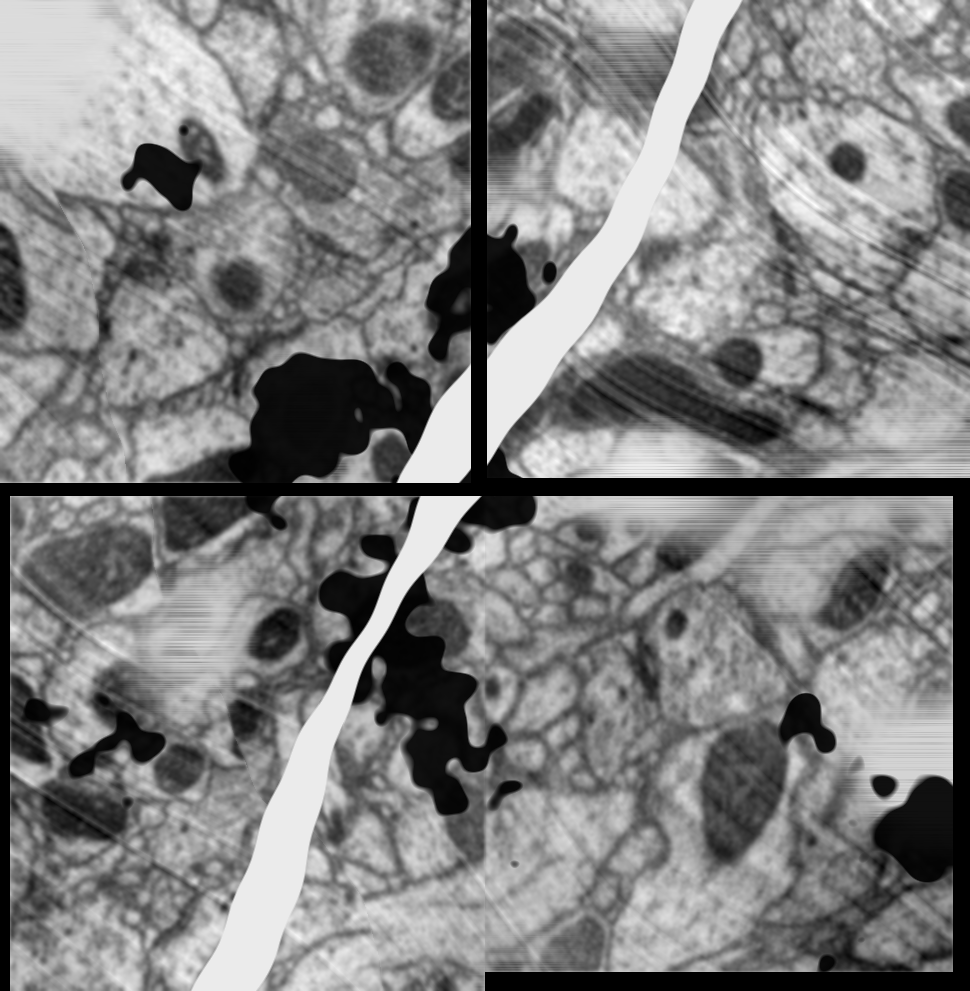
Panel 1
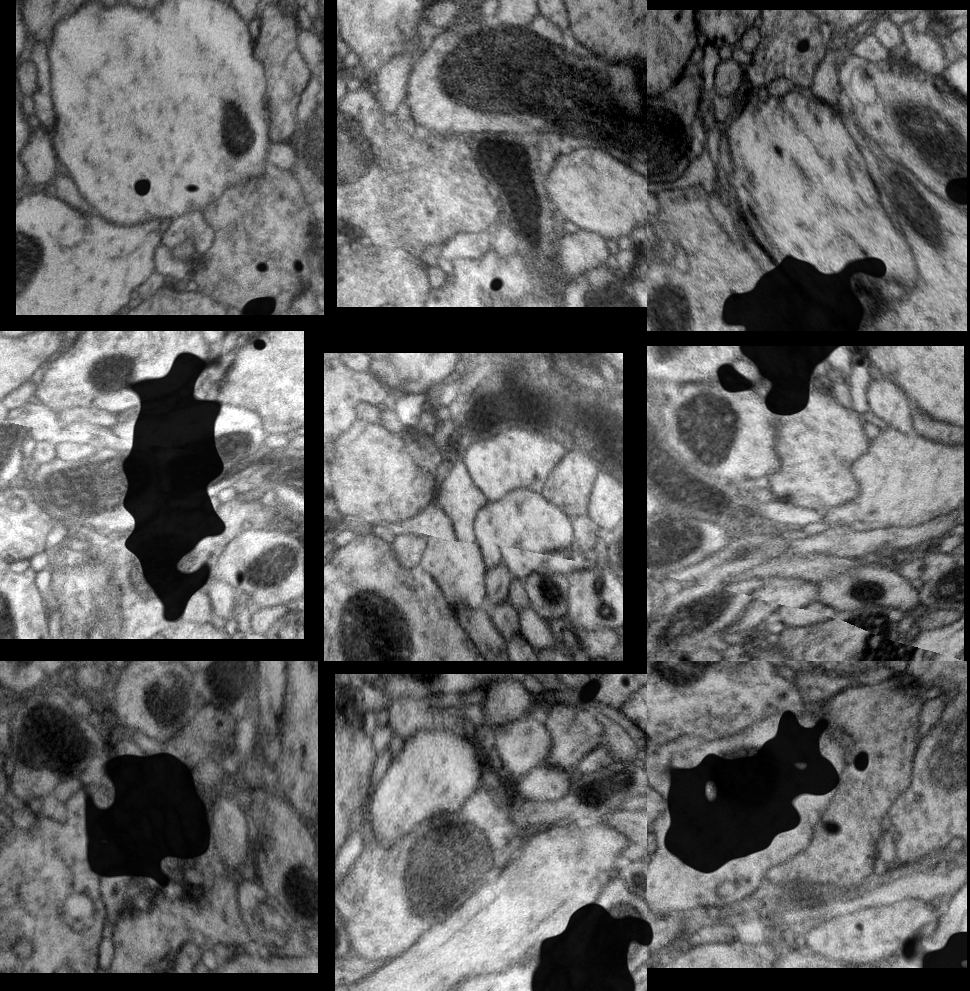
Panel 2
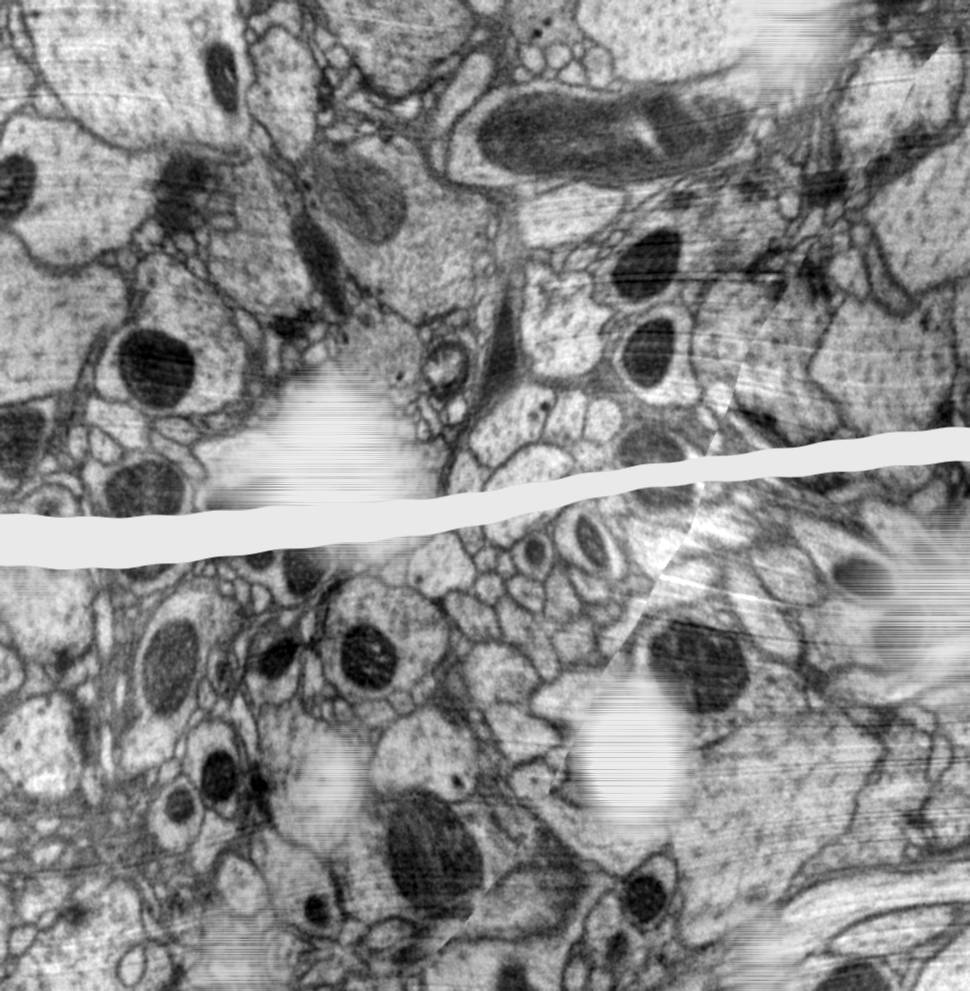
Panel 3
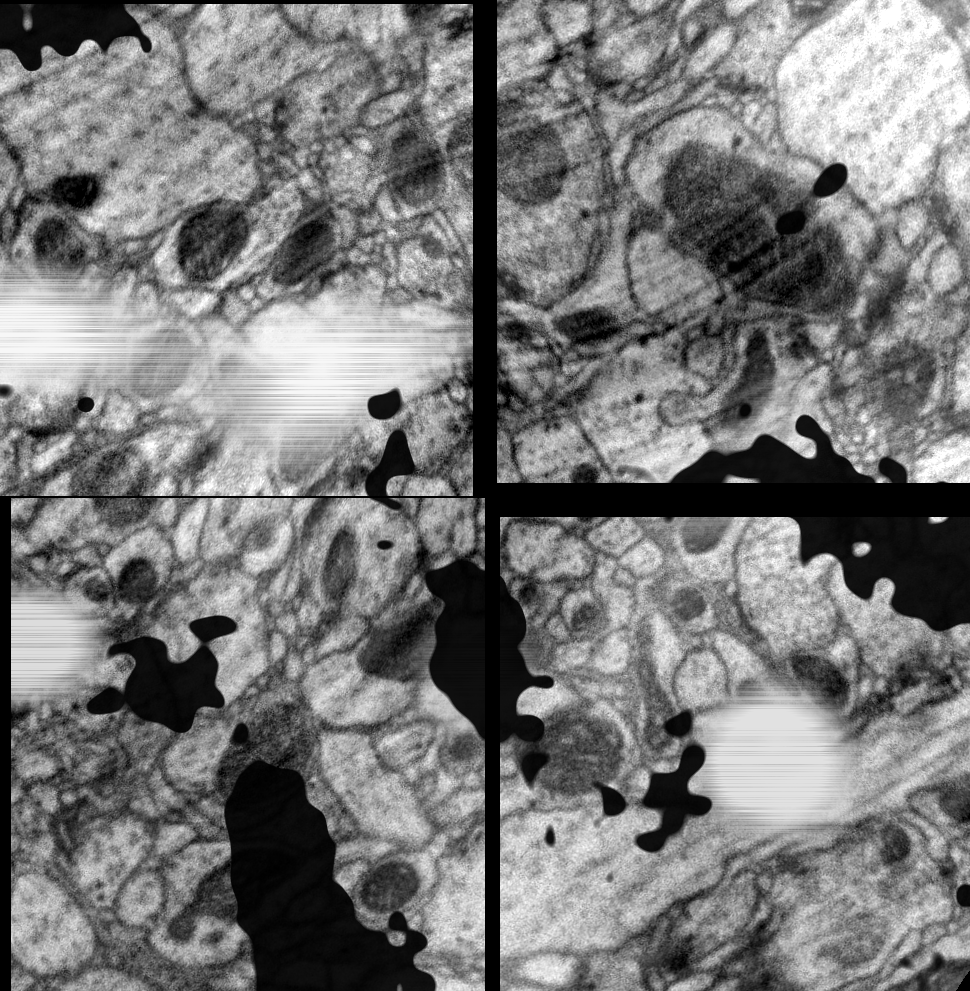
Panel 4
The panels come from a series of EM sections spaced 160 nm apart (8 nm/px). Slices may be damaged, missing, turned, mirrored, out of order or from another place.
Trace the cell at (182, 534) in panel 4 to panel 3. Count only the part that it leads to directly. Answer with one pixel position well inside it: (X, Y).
(238, 711)

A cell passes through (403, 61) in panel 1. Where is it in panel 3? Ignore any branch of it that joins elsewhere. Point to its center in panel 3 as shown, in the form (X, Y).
(389, 38)

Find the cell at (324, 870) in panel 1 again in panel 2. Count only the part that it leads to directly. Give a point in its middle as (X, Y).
(229, 833)

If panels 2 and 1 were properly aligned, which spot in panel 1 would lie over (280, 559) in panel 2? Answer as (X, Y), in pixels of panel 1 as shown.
(281, 623)

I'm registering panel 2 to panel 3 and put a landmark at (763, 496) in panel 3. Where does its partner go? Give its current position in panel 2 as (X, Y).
(773, 535)

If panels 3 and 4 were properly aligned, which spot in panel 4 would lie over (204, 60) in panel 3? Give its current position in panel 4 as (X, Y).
(411, 10)

